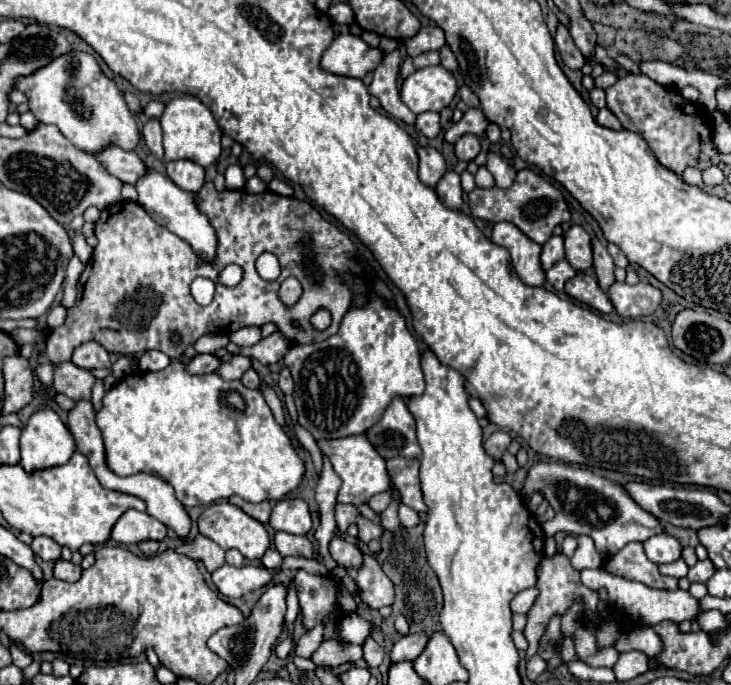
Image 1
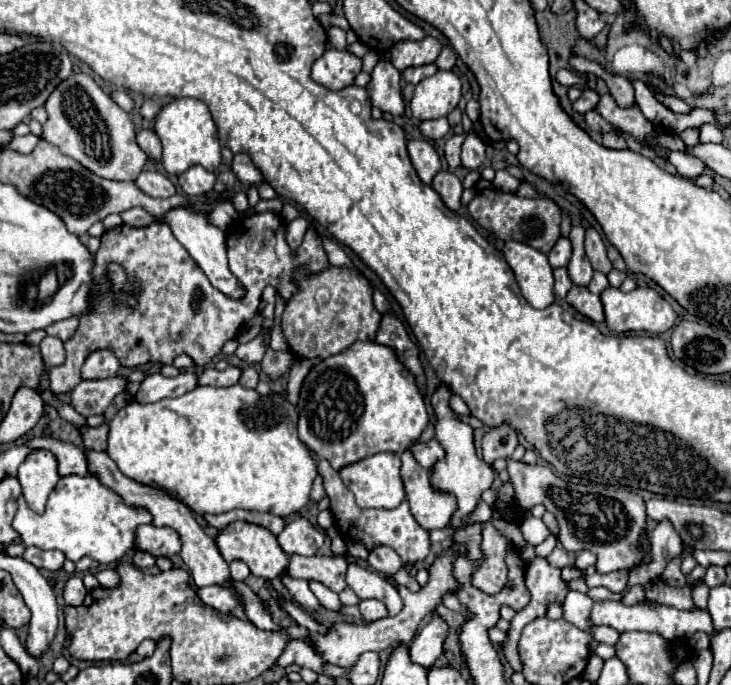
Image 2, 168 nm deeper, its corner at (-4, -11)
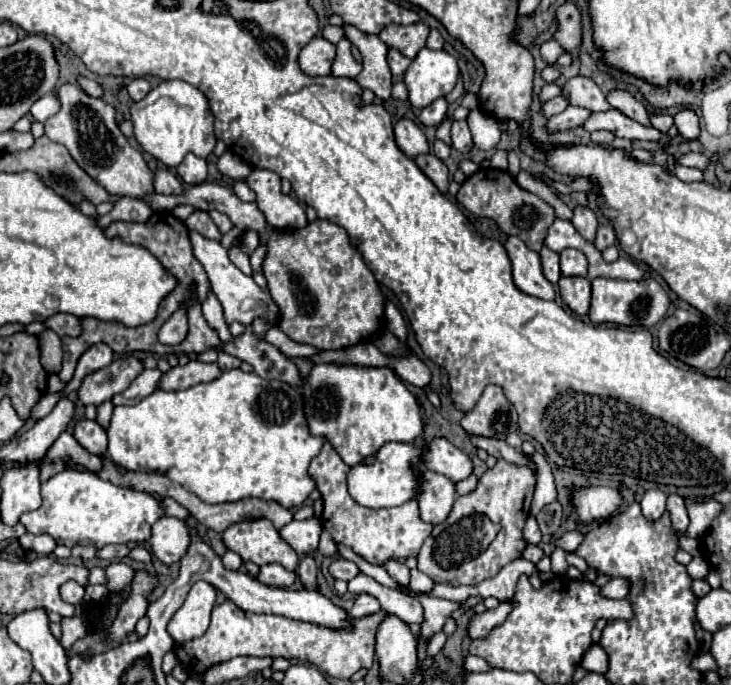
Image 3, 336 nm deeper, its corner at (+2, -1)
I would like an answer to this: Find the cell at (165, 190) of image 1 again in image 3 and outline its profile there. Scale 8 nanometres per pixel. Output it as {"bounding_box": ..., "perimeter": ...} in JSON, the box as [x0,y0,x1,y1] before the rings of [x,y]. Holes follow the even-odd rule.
{"bounding_box":[190,230,278,326],"perimeter":[[[190,230],[190,242],[192,242],[192,248],[194,248],[194,256],[200,260],[200,264],[204,266],[208,278],[210,278],[210,284],[212,284],[212,292],[216,294],[216,298],[220,300],[222,308],[224,308],[224,320],[226,324],[232,324],[234,320],[250,326],[252,320],[256,316],[266,316],[268,322],[276,322],[278,318],[278,308],[274,306],[274,302],[270,300],[270,294],[266,290],[260,290],[258,284],[242,274],[228,258],[228,250],[218,242],[218,240],[210,240],[206,236],[202,236],[200,232],[196,230]]]}

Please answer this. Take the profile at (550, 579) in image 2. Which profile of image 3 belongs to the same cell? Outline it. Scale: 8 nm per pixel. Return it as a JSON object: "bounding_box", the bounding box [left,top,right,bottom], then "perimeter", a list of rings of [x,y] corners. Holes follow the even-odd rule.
{"bounding_box":[468,600,514,638],"perimeter":[[[508,600],[508,602],[500,602],[500,606],[494,610],[486,610],[484,614],[474,614],[468,624],[470,638],[486,638],[492,628],[500,626],[508,618],[512,608],[514,608],[514,602]]]}

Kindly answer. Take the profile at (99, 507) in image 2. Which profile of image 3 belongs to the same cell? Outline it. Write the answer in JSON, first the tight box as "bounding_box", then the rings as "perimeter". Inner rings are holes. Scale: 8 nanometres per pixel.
{"bounding_box":[20,468,164,550],"perimeter":[[[72,468],[46,480],[42,498],[42,506],[22,514],[20,522],[30,534],[50,534],[56,542],[66,542],[64,546],[68,548],[92,544],[100,550],[106,544],[144,542],[150,538],[150,526],[164,514],[158,500],[146,492],[122,488],[102,480],[94,472],[78,472]]]}

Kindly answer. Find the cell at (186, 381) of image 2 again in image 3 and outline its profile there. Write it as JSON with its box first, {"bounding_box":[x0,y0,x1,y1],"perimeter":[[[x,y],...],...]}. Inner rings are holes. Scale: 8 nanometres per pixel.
{"bounding_box":[112,368,162,406],"perimeter":[[[158,368],[154,370],[142,370],[136,380],[130,384],[130,388],[126,388],[124,392],[116,394],[112,398],[112,402],[118,406],[118,404],[134,404],[146,396],[150,396],[156,388],[158,388],[158,382],[162,378],[162,372]]]}

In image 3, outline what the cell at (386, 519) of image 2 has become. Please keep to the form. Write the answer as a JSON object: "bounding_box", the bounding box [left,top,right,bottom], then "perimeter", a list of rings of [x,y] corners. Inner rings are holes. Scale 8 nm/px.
{"bounding_box":[310,442,432,564],"perimeter":[[[324,442],[320,454],[310,464],[310,476],[316,480],[316,488],[322,494],[324,500],[324,522],[322,526],[332,534],[332,538],[338,544],[344,544],[352,548],[356,554],[366,558],[370,564],[382,564],[386,558],[410,558],[416,556],[424,544],[424,540],[432,532],[432,524],[420,520],[418,502],[408,500],[402,506],[396,508],[380,508],[372,510],[366,506],[360,506],[352,500],[352,496],[346,490],[346,474],[348,466],[342,462],[342,458],[336,454],[336,450]]]}

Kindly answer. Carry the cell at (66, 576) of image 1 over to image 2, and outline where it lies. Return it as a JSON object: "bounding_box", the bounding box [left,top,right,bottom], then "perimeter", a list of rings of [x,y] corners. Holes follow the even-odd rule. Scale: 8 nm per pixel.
{"bounding_box":[64,574,88,606],"perimeter":[[[76,574],[66,582],[64,588],[64,602],[66,606],[80,606],[84,602],[84,596],[88,594],[88,590],[82,584],[82,578]]]}

